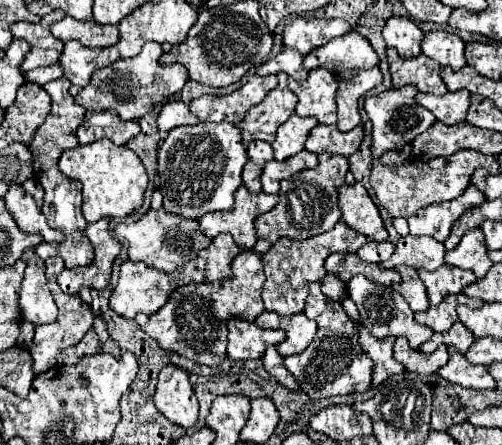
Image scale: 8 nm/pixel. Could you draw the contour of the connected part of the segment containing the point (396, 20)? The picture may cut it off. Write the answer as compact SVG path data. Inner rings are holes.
M402 16L388 18L382 36L386 44L390 48L396 48L402 58L416 58L420 54L420 42L424 34L410 18L402 18Z

